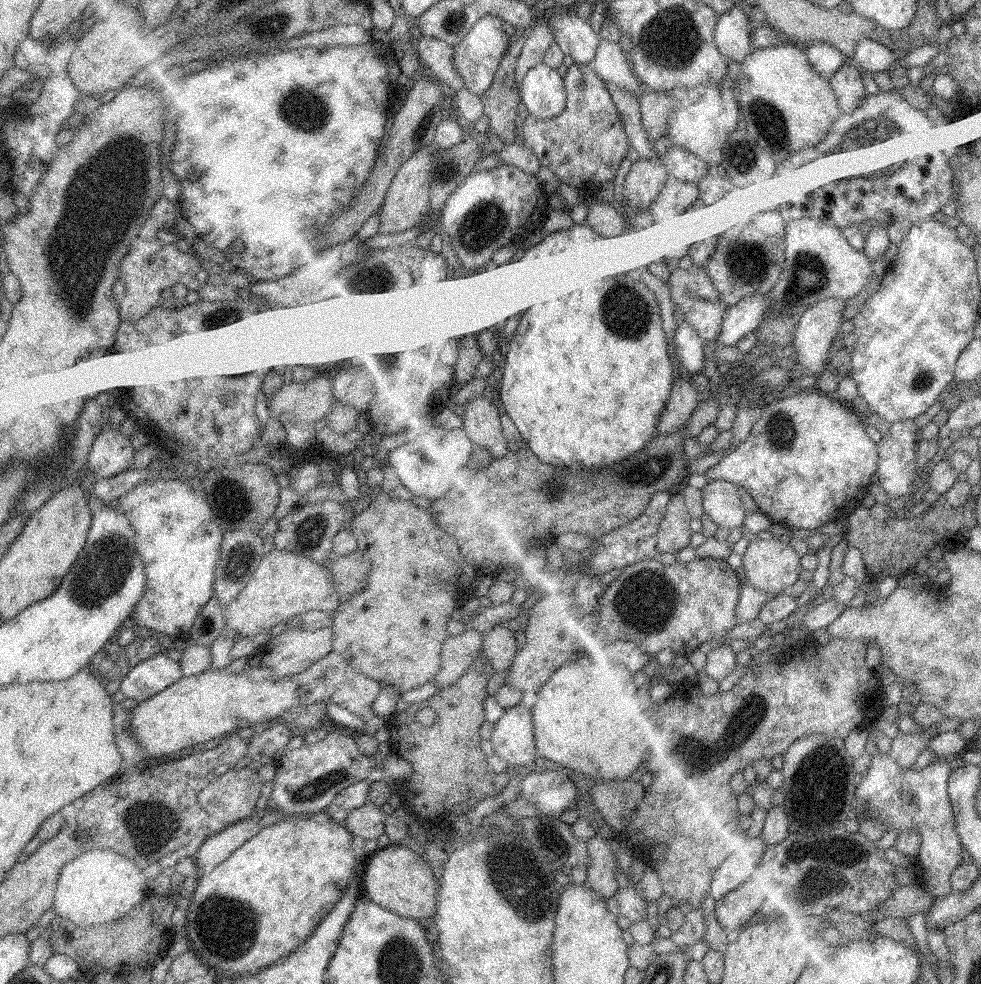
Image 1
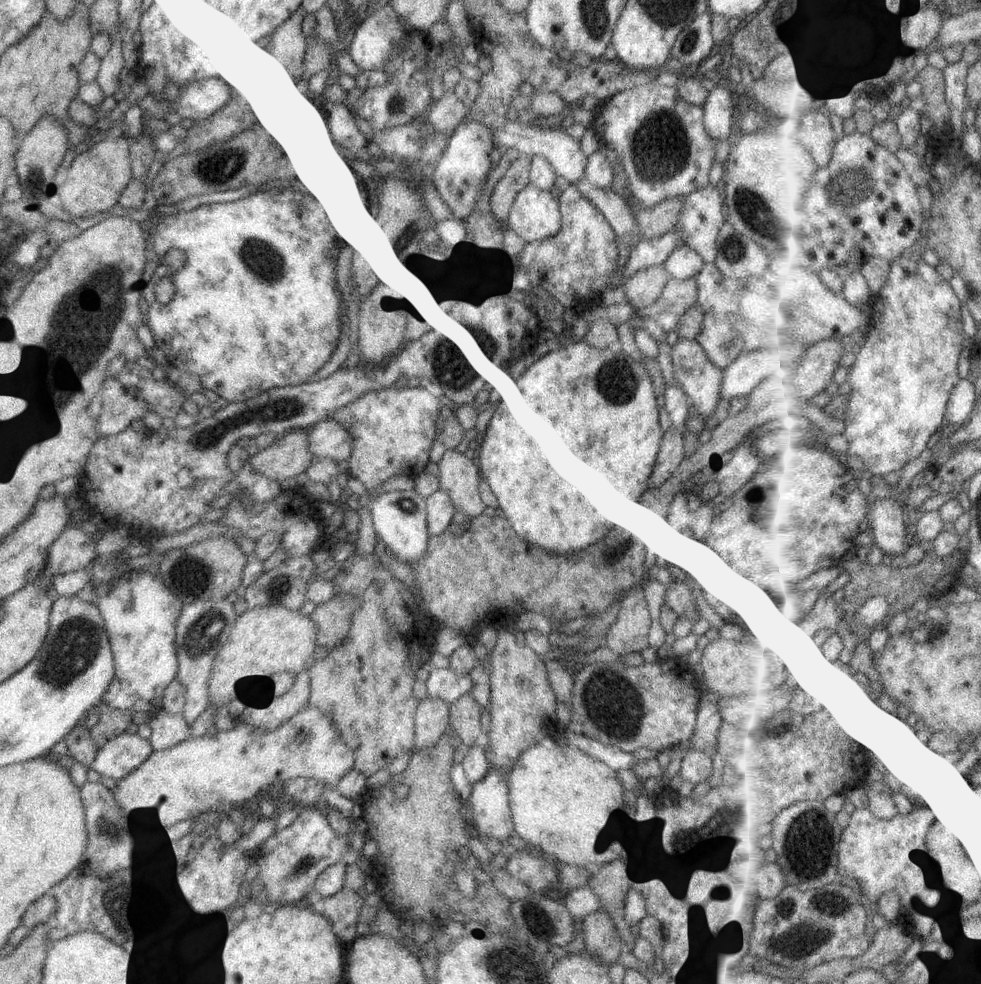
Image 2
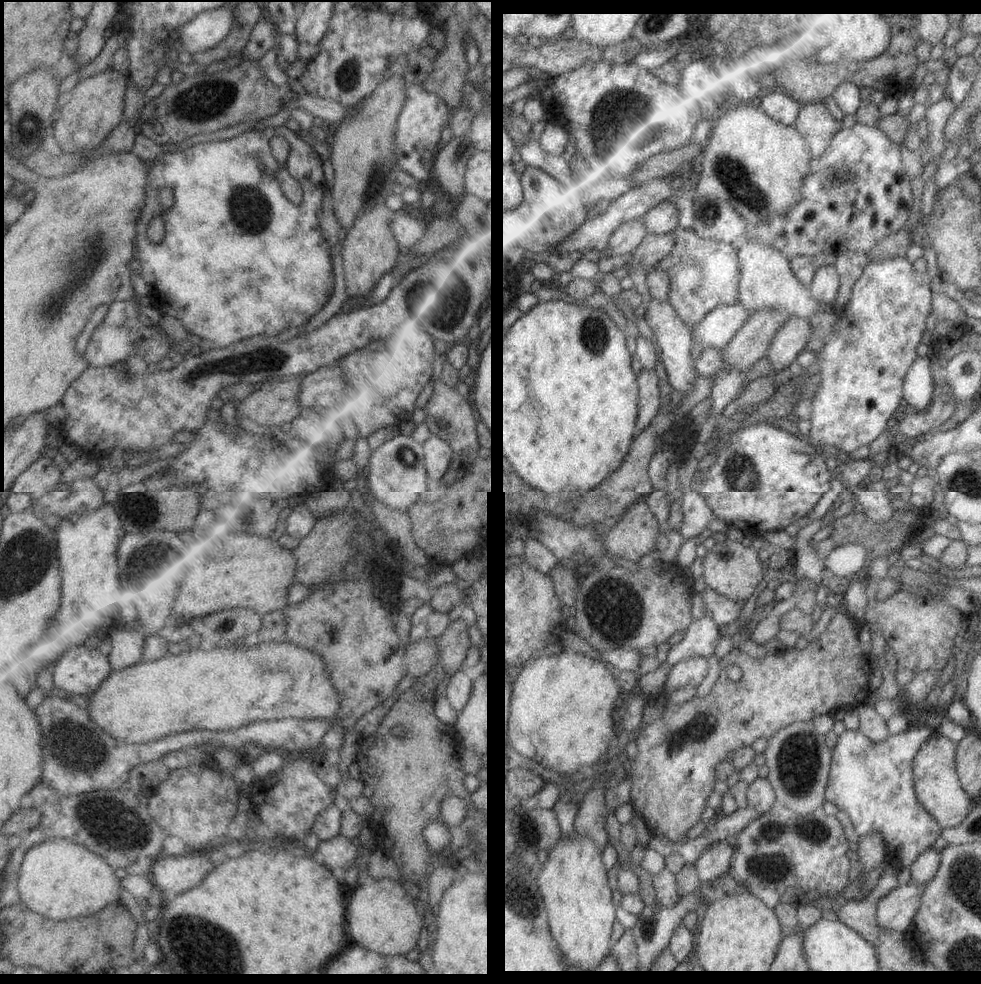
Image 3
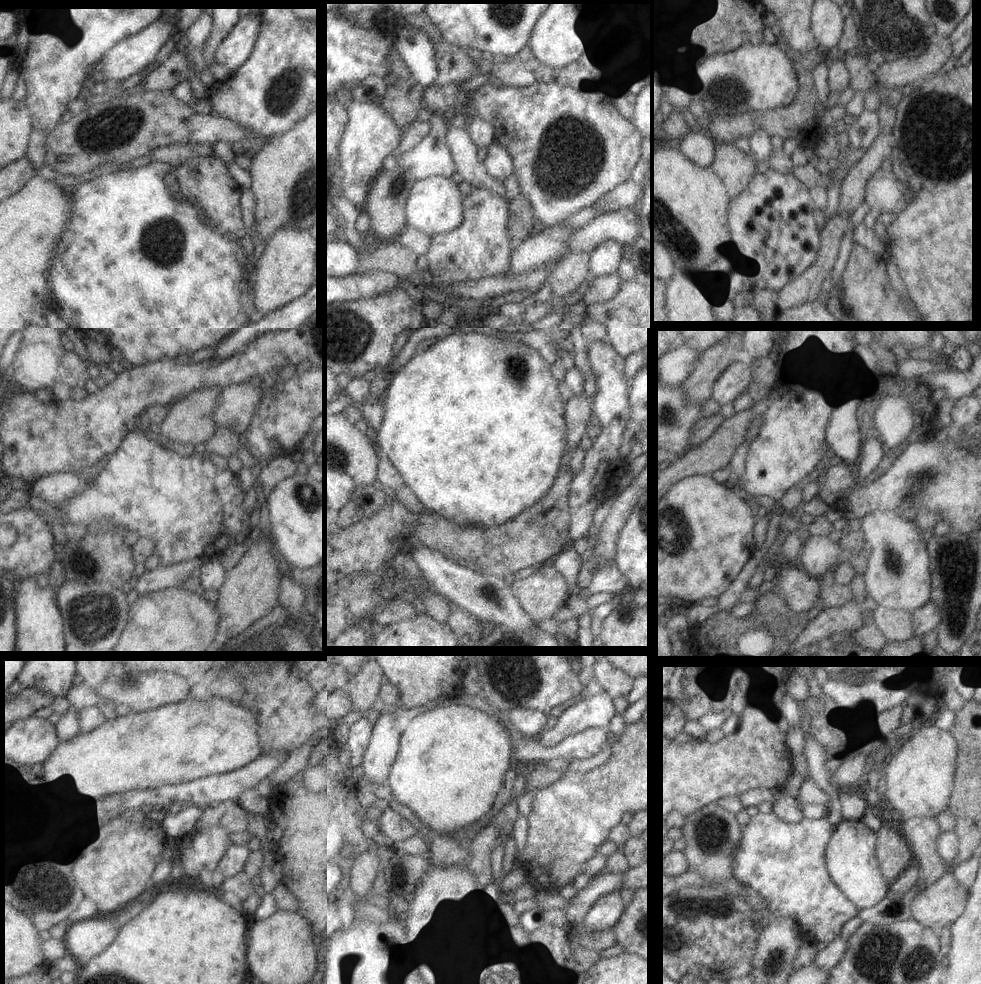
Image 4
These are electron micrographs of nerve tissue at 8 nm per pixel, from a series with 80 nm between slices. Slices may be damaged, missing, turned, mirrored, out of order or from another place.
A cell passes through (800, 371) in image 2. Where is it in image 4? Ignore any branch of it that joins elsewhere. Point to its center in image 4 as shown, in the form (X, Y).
(735, 380)

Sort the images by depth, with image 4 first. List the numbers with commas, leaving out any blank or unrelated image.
4, 3, 2, 1

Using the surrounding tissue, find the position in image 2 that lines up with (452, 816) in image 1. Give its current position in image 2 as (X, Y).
(433, 903)

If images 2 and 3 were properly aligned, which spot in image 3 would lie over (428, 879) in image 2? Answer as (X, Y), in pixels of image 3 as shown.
(421, 820)

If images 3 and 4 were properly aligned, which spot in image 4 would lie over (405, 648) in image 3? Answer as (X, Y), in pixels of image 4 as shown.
(322, 702)

